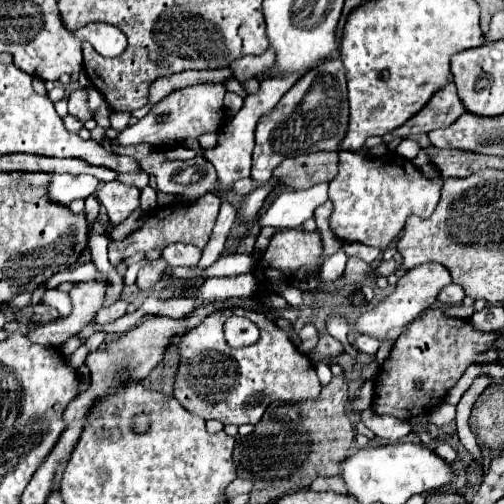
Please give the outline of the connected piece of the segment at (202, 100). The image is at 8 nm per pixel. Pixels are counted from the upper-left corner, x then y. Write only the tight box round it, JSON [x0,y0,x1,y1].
[115,85,227,149]

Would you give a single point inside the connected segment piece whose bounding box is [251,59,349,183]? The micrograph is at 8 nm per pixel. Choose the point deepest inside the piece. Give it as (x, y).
(312, 116)

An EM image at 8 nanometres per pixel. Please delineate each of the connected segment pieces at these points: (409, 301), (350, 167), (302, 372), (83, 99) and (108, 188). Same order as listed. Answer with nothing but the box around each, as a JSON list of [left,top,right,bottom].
[[355,263,451,363],[329,151,443,249],[173,309,321,423],[69,89,93,121],[97,181,141,227]]

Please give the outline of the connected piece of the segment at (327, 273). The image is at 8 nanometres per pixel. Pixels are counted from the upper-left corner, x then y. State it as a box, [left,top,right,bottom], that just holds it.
[321,251,347,283]

